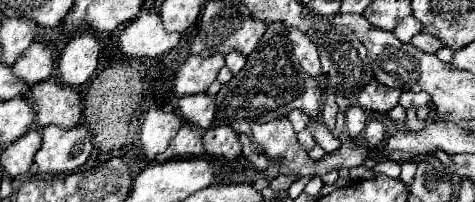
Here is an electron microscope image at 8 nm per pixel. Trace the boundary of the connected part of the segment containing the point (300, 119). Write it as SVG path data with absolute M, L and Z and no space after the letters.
M300 109L292 110L286 115L286 117L292 123L296 133L299 133L301 131L301 128L303 128L303 126L306 126L310 120L310 117Z

